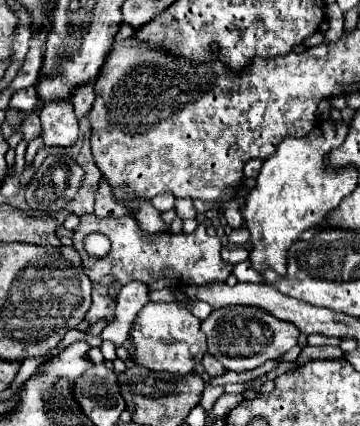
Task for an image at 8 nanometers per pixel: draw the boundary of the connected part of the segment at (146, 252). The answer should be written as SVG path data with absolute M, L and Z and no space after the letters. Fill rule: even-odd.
M84 215L80 217L80 225L74 229L72 243L82 257L84 273L92 281L92 307L84 315L84 321L88 325L94 325L98 321L114 321L116 299L108 293L110 285L122 287L130 281L140 281L148 287L148 291L164 287L178 289L184 285L206 285L206 281L226 281L232 273L232 265L220 257L220 239L216 235L208 235L204 223L200 223L194 233L162 233L162 237L146 237L144 233L138 233L138 225L134 225L134 219L130 215L106 219L100 219L96 215ZM94 231L104 233L112 241L112 251L104 259L92 259L84 251L82 241Z

